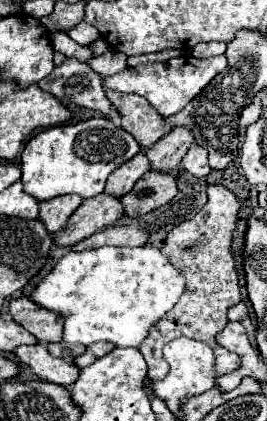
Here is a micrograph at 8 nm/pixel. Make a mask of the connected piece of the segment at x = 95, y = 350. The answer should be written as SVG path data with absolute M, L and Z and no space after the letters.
M107 341L93 343L93 345L89 345L89 347L87 347L87 351L85 351L83 355L75 357L75 359L73 359L73 363L75 363L79 369L81 369L81 367L87 367L87 365L95 363L99 357L105 357L107 353L111 353L113 349L115 349L115 345L113 345L113 343L107 343Z

